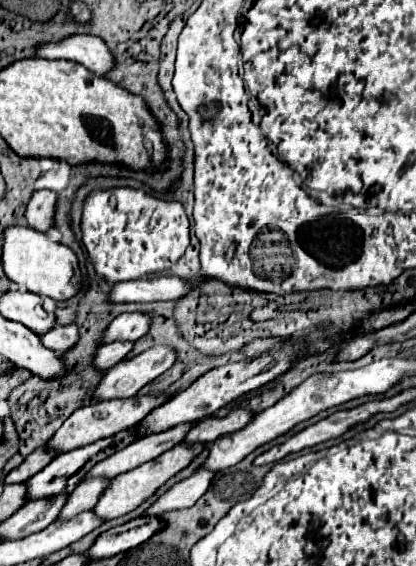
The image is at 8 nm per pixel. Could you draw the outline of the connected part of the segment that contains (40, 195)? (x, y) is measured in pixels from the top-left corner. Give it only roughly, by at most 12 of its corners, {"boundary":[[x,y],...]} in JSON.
{"boundary":[[57,193],[31,195],[25,221],[35,231],[53,227]]}

